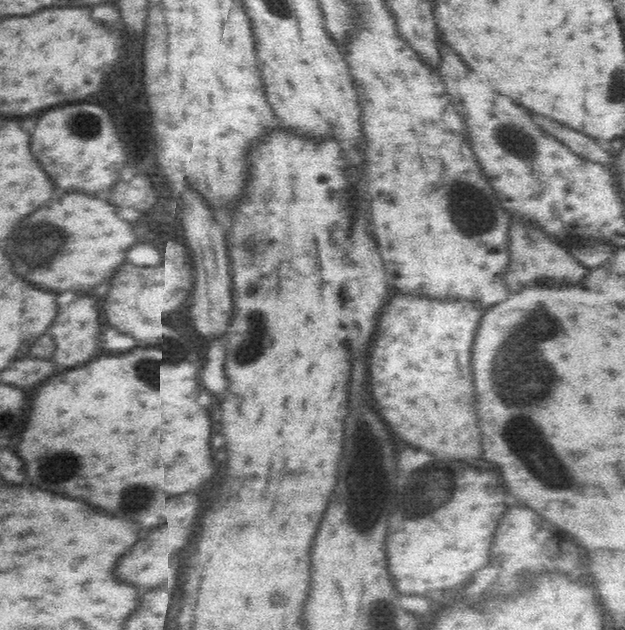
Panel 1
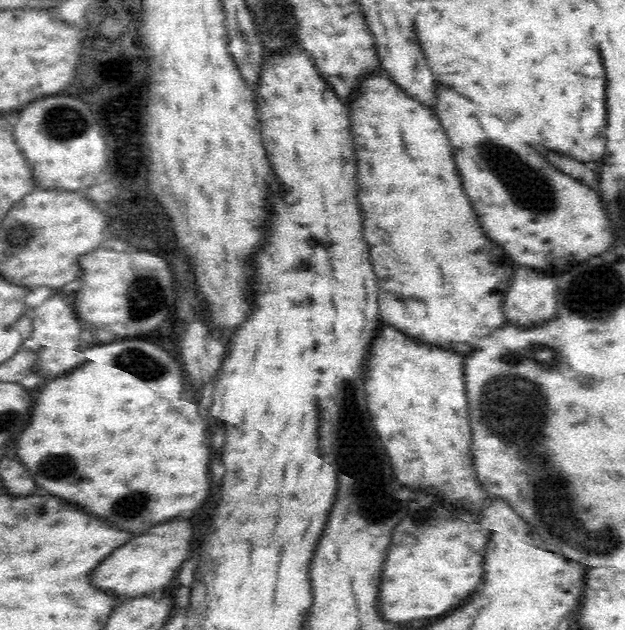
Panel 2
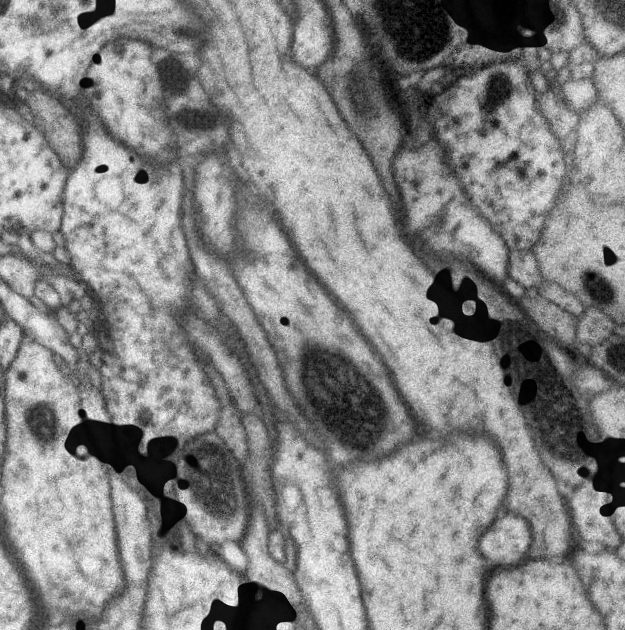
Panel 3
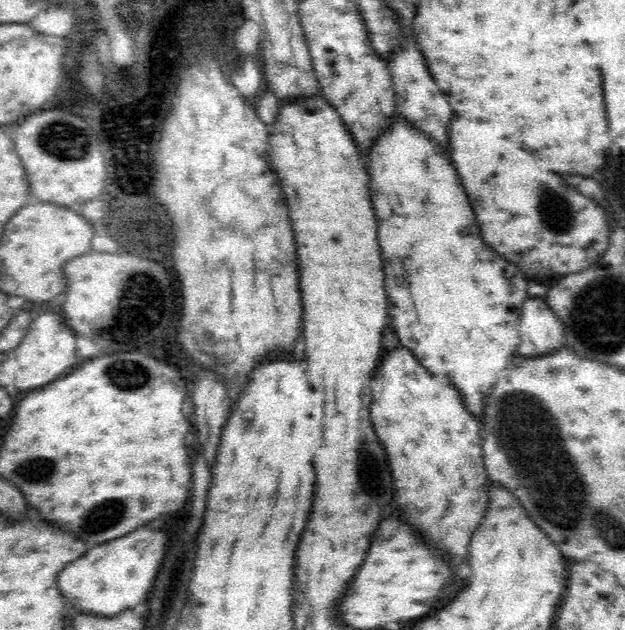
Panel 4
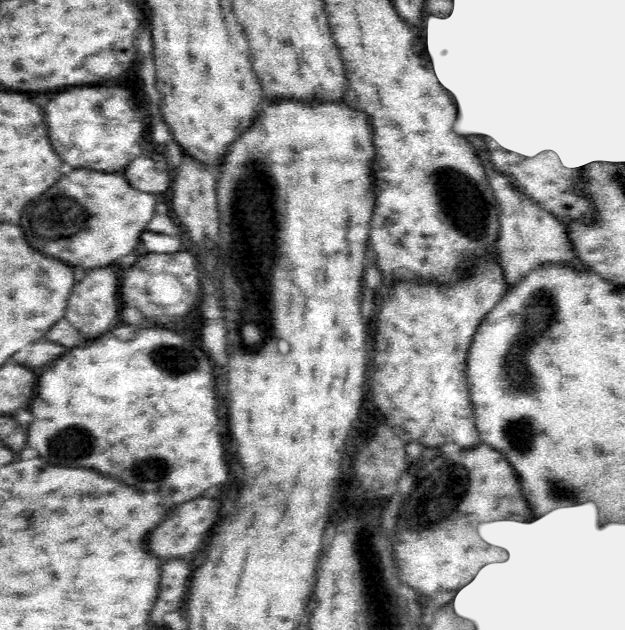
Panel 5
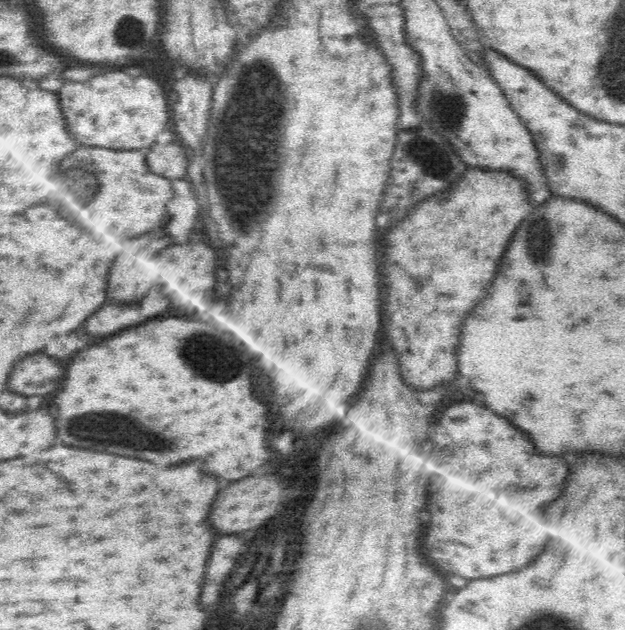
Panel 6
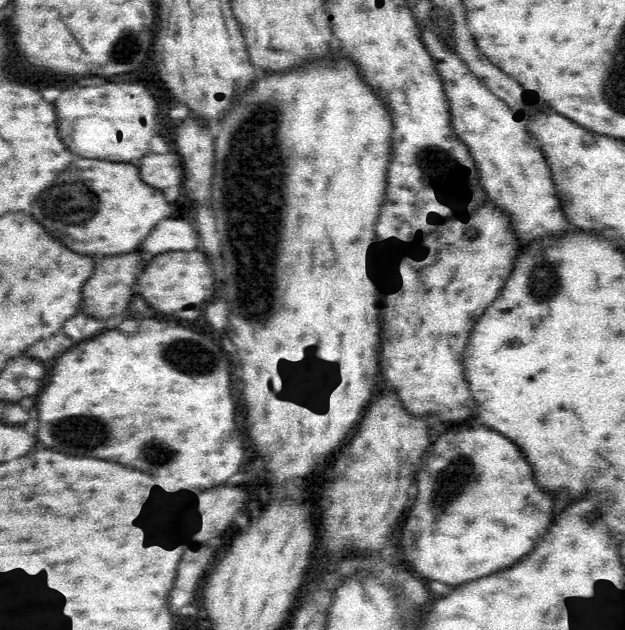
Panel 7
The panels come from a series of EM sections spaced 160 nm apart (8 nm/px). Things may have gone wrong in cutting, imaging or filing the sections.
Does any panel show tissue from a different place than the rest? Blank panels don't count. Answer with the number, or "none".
3

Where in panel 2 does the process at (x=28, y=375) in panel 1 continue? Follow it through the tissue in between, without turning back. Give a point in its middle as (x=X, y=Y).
(x=20, y=369)

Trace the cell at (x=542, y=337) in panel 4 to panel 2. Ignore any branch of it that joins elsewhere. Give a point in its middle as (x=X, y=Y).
(x=532, y=299)

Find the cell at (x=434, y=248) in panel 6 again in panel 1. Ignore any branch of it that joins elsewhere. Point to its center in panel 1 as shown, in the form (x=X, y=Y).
(x=419, y=371)

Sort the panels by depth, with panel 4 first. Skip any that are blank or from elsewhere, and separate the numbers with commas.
4, 2, 1, 5, 7, 6

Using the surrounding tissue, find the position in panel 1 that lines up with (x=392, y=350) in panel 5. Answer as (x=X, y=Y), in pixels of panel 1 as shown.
(x=393, y=337)

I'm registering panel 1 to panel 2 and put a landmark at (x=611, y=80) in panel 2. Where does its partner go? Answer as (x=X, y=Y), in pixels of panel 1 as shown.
(x=621, y=70)

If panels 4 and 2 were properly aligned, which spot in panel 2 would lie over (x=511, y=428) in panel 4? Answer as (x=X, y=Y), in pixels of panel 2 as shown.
(x=502, y=425)

